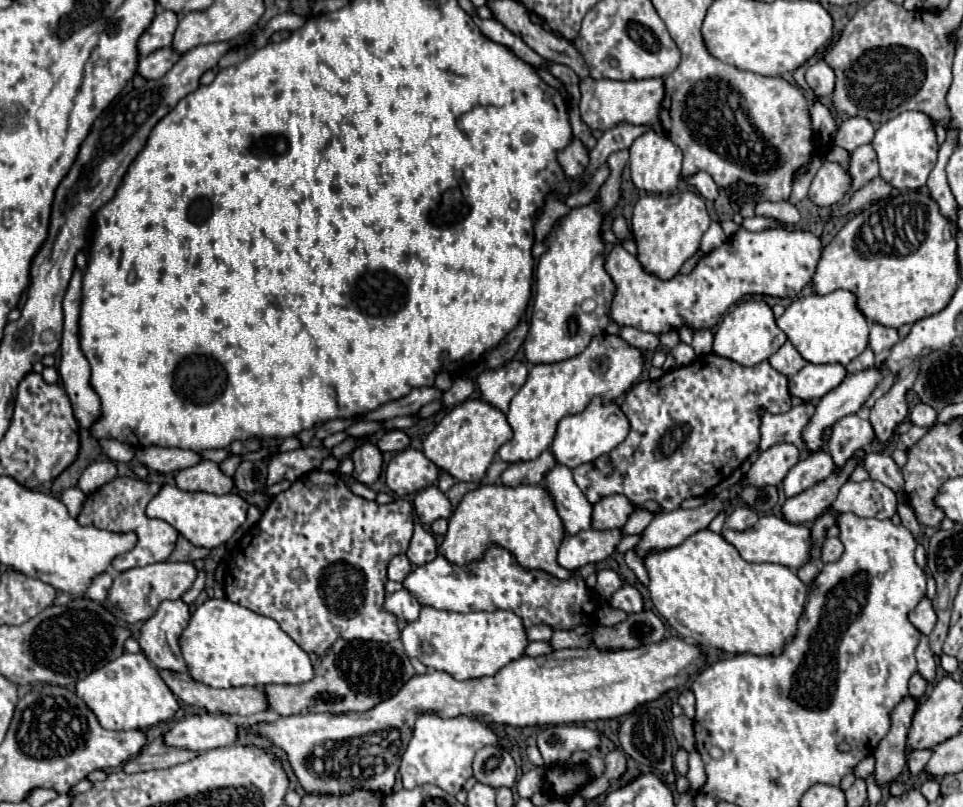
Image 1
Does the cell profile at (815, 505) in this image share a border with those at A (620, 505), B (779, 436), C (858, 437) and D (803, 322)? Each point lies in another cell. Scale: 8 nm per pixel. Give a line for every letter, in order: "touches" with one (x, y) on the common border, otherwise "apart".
A: apart
B: apart
C: touches (845, 461)
D: apart

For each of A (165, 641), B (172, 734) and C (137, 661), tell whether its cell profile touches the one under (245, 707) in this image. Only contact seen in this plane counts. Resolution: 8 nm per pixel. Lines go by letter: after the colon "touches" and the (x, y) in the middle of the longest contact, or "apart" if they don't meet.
A: touches (172, 670)
B: touches (214, 714)
C: touches (168, 688)

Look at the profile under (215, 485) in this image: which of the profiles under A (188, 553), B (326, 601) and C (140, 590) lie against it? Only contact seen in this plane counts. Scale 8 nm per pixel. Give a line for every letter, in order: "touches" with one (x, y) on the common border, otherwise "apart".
A: apart
B: apart
C: apart

